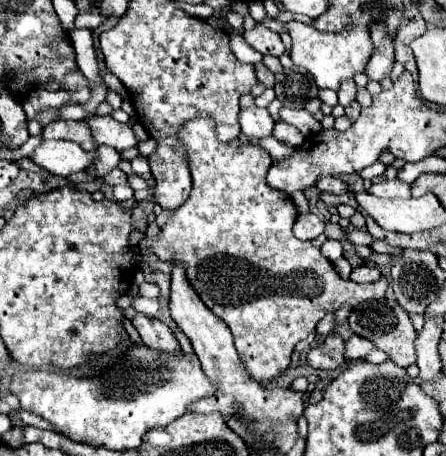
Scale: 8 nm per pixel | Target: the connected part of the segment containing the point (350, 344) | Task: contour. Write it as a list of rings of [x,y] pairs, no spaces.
[[[352,336],[350,340],[346,340],[346,348],[344,348],[344,358],[346,360],[362,360],[370,350],[372,350],[372,342],[360,336]]]

